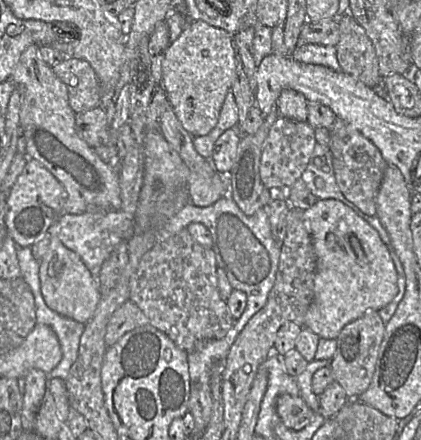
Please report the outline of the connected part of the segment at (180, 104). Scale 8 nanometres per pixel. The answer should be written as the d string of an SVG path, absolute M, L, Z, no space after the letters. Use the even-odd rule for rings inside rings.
M202 20L191 21L163 53L158 87L163 89L181 125L192 137L208 134L218 121L225 96L234 80L233 36Z

